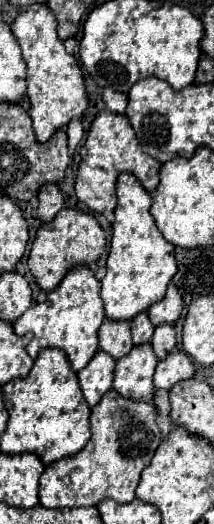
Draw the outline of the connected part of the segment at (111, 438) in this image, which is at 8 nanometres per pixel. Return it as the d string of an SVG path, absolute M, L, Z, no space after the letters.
M110 389L100 399L100 403L96 407L92 407L92 415L90 415L92 437L88 439L88 443L76 455L68 455L60 461L46 465L46 471L42 473L40 485L38 485L40 505L44 505L44 507L90 507L90 505L98 505L106 497L110 497L118 503L132 501L140 473L150 463L154 451L160 445L160 427L156 423L156 417L158 417L158 411L154 405L150 405L146 401L128 399L128 397L120 395L118 391Z

